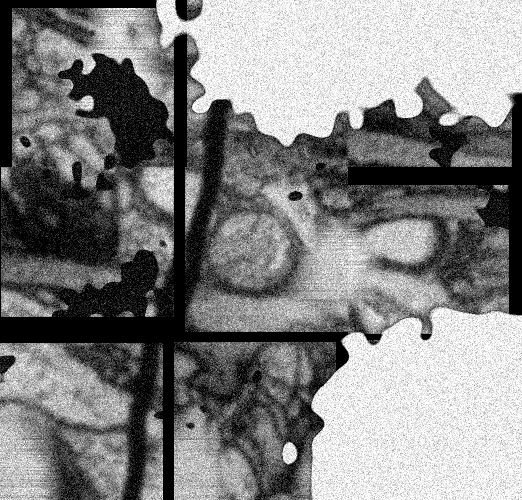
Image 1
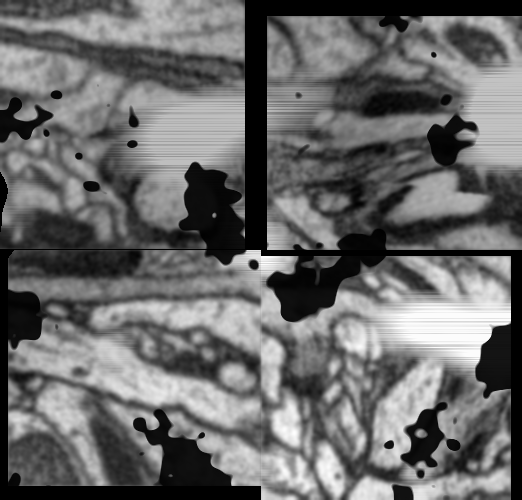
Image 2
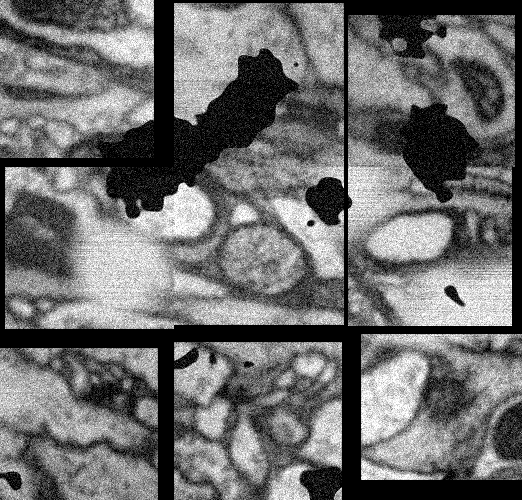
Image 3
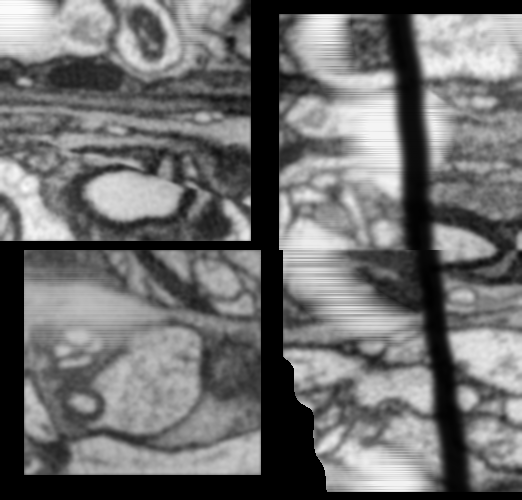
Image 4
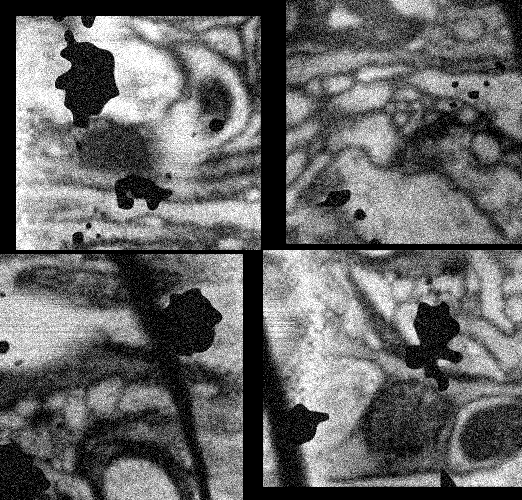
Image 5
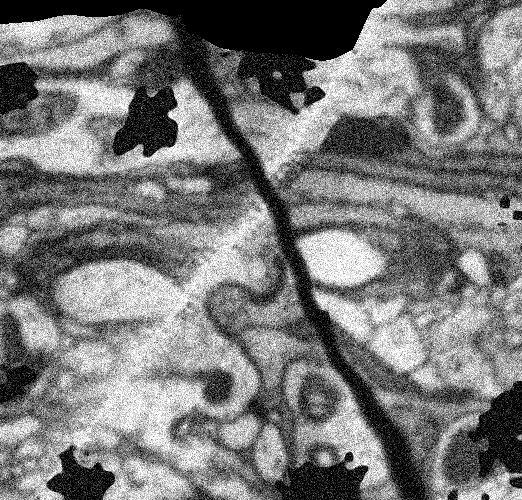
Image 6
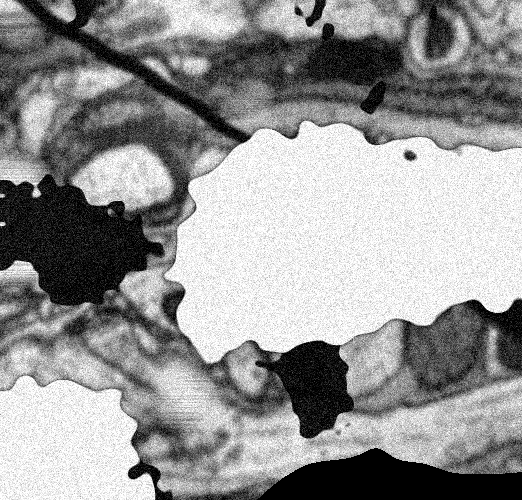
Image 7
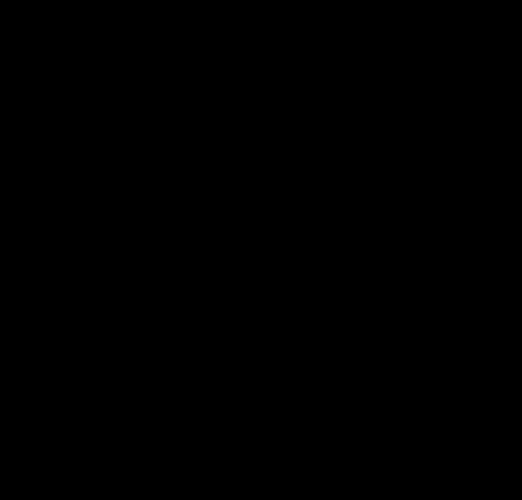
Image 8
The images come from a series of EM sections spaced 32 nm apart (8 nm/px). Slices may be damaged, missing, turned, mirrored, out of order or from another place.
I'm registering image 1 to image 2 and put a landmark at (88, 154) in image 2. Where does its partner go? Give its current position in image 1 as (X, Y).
(104, 149)

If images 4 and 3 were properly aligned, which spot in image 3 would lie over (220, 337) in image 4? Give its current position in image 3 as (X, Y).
(445, 368)

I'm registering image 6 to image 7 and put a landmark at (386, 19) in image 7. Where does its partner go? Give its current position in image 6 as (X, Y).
(396, 101)

